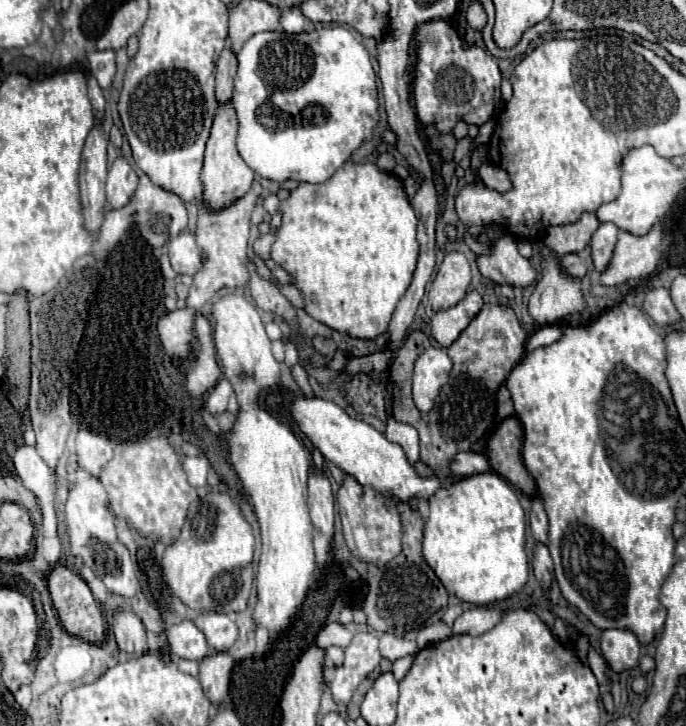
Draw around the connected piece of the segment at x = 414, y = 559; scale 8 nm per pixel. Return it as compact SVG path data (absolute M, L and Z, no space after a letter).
M397 504L403 518L403 552L393 558L387 566L377 568L369 566L369 594L365 600L367 624L377 632L391 632L395 636L403 636L405 632L417 630L425 626L425 622L445 604L447 606L447 590L429 568L423 558L423 518L419 512L411 510L407 504Z

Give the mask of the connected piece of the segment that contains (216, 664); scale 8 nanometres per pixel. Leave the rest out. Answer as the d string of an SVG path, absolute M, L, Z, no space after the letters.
M215 652L201 660L199 664L199 682L203 686L205 696L211 704L221 706L225 696L229 694L229 680L231 680L233 658L227 652Z

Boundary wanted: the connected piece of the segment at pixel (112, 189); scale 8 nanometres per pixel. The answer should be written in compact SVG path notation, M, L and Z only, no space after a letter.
M117 158L109 168L109 176L107 176L107 208L109 210L123 208L137 190L137 184L139 178L131 170L127 160Z

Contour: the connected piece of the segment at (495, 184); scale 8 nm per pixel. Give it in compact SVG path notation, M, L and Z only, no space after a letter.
M481 164L479 176L481 176L481 180L483 180L483 184L487 188L493 188L497 192L505 194L505 192L509 192L513 188L513 184L509 180L509 174L503 168L495 166L495 164Z

